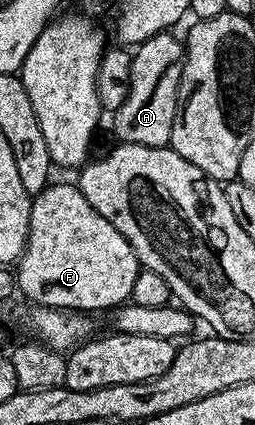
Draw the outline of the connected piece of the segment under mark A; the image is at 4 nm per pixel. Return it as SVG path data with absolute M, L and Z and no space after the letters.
M173 33L152 35L133 51L131 89L127 101L112 116L113 131L121 143L168 147L177 116L177 98L185 64L185 44Z

